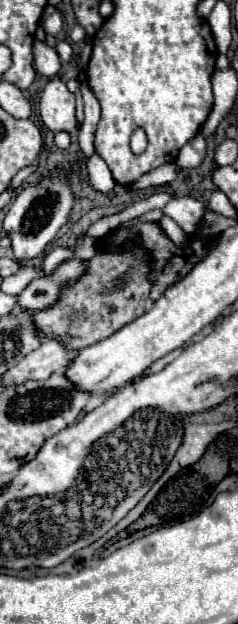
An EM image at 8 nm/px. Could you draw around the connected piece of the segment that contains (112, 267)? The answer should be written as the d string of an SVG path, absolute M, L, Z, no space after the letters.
M133 243L125 251L99 251L89 261L89 271L61 293L61 299L43 311L35 311L35 323L41 339L63 341L69 349L83 349L119 331L147 311L149 255L143 245Z

